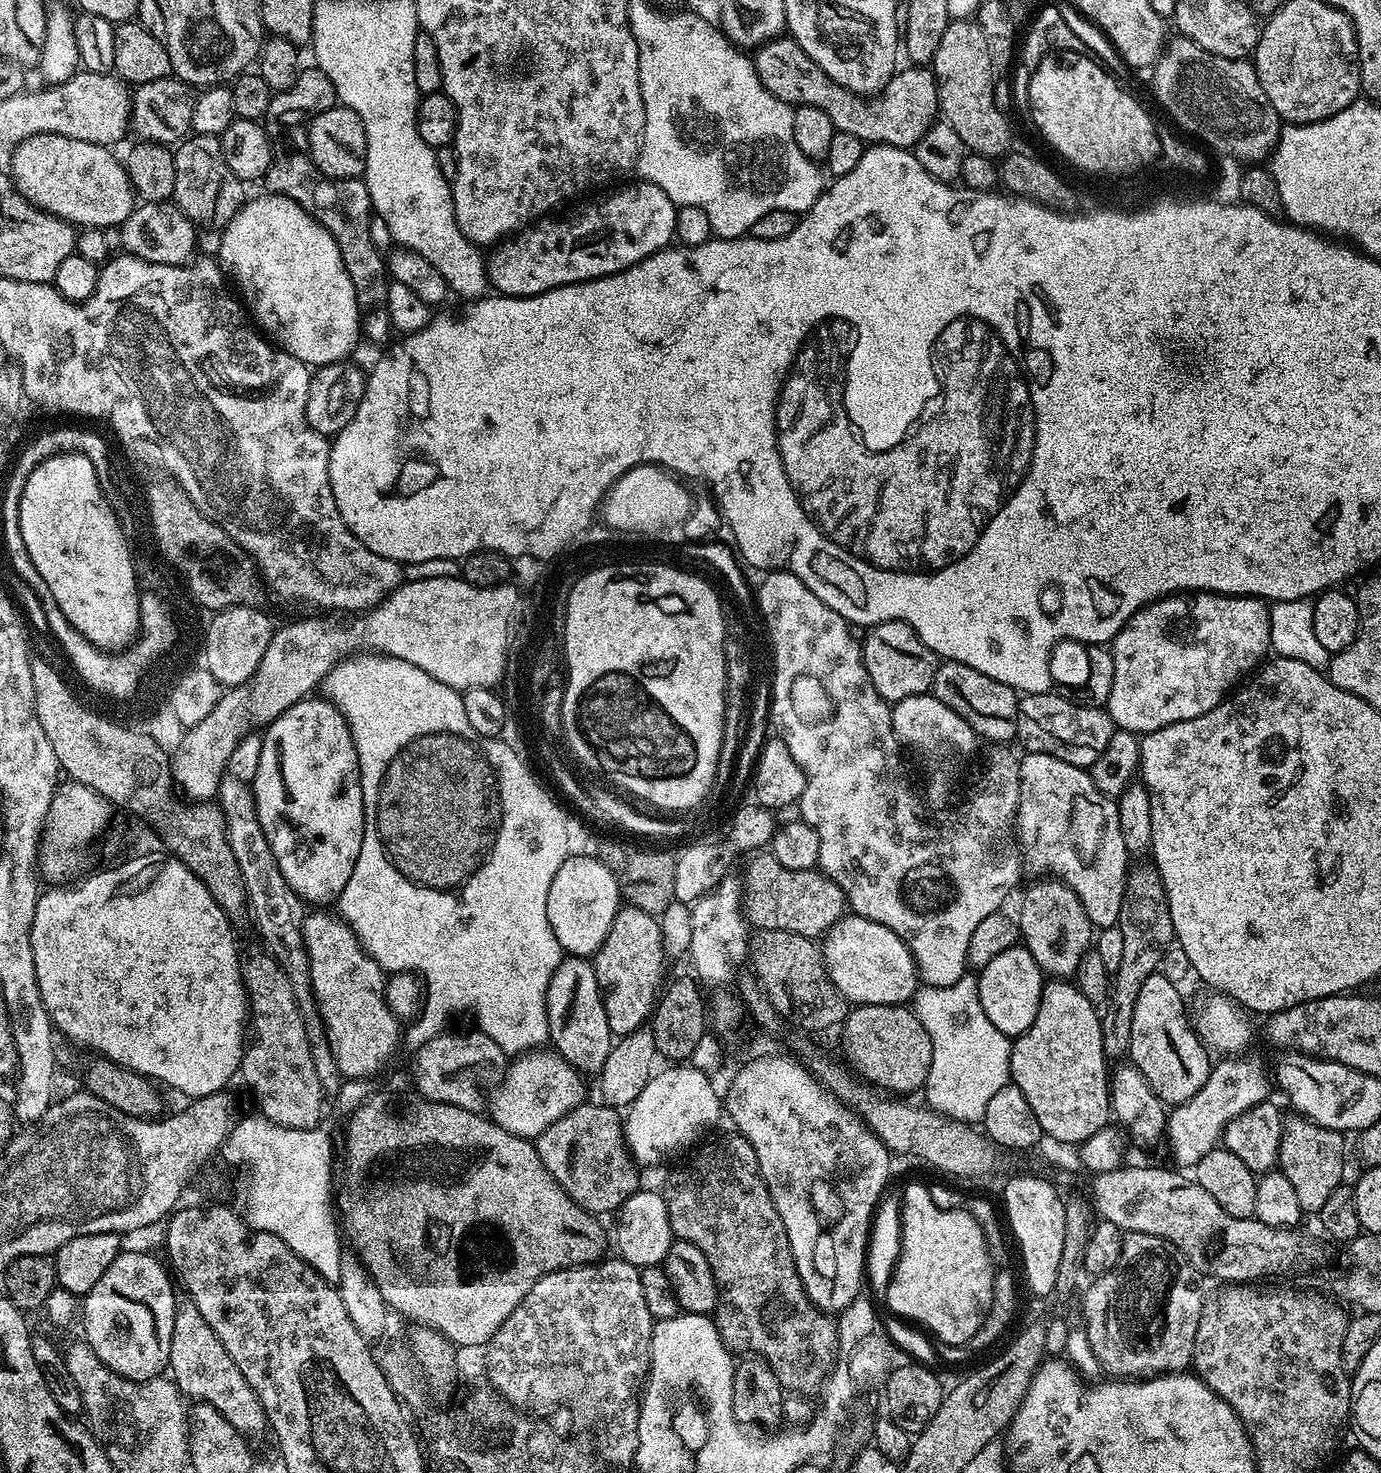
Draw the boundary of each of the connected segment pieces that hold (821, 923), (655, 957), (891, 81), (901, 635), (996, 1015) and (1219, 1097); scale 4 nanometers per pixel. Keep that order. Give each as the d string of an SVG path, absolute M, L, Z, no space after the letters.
M756 854L743 879L743 908L753 929L764 932L793 932L813 938L823 937L846 914L844 891L819 870L786 870L778 858Z
M621 907L610 926L610 934L606 934L602 946L596 951L594 967L604 999L606 1022L610 1022L613 1037L619 1038L645 1027L658 1003L665 983L664 932L660 923L646 910Z
M784 34L759 45L754 52L754 63L756 77L762 82L762 86L766 86L766 90L770 90L770 94L774 94L774 98L793 106L818 106L818 110L828 115L837 132L854 134L854 138L862 138L868 146L889 144L895 148L915 149L922 134L926 134L928 127L936 123L940 112L936 76L928 66L901 67L888 79L888 84L875 94L851 92L846 86L834 82L834 78L830 78L830 74L826 74L826 70L822 70L822 66L818 66L818 62L814 62L814 58L810 58L810 54L806 54L806 50L802 50L796 40Z
M887 620L881 624L871 625L862 636L862 655L866 674L874 682L874 690L883 700L895 702L902 698L925 695L934 682L938 667L938 657L918 638L918 634L909 624L900 620Z
M1017 946L998 954L998 958L979 969L978 998L982 998L982 1010L986 1010L986 1018L990 1018L990 1022L994 1022L1002 1034L1015 1038L1034 1022L1045 983L1045 973L1041 972L1038 962L1034 962L1030 950Z
M1224 1058L1220 1060L1221 1064L1219 1062L1213 1063L1212 1070L1209 1072L1202 1090L1198 1090L1198 1094L1194 1094L1194 1098L1175 1105L1167 1113L1166 1140L1168 1138L1168 1148L1172 1151L1173 1158L1181 1164L1177 1164L1181 1169L1191 1169L1204 1154L1209 1154L1212 1148L1217 1147L1221 1143L1226 1126L1231 1120L1238 1118L1238 1114L1265 1103L1269 1099L1269 1077L1264 1077L1264 1072L1258 1065L1251 1064L1250 1061L1244 1059L1246 1058Z

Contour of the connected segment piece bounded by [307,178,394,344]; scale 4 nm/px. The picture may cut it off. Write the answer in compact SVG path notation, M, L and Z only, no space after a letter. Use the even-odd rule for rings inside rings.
M326 178L322 190L329 193L330 202L326 206L323 197L318 196L314 205L307 208L307 211L336 239L336 245L344 253L344 265L352 279L356 301L360 307L360 327L363 339L365 341L368 339L372 344L380 344L394 332L392 319L388 313L390 275L385 257L371 244L368 233L370 218L373 215L372 199L368 188L360 178L338 181Z

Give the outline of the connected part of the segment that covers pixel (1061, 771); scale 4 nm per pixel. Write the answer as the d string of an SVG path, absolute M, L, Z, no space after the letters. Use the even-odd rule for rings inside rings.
M1028 752L1025 760L1019 761L1020 766L1020 794L1018 803L1020 803L1020 816L1018 812L1018 824L1020 820L1020 836L1028 844L1037 844L1040 848L1048 851L1048 864L1053 868L1055 875L1063 880L1066 886L1070 886L1070 890L1074 890L1074 894L1078 894L1078 898L1082 902L1082 906L1086 910L1086 914L1090 918L1090 922L1097 929L1115 928L1120 922L1120 911L1124 905L1124 887L1128 884L1128 873L1130 871L1130 857L1126 850L1126 842L1122 842L1122 826L1118 826L1118 810L1116 809L1116 800L1111 796L1104 796L1102 790L1098 790L1098 786L1094 786L1091 775L1085 769L1074 766L1070 762L1062 762L1062 758L1054 758L1050 754L1042 754L1041 752Z

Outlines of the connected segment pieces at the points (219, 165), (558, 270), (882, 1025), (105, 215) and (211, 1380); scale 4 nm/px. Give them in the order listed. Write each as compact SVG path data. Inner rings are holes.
M189 135L174 148L174 194L172 200L182 209L193 224L209 224L215 230L223 230L240 213L246 203L245 181L240 180L226 166L222 158L219 136Z
M639 182L640 184L628 184L625 188L620 188L617 192L612 192L609 196L601 198L597 204L588 204L581 210L580 216L576 216L573 220L552 220L553 218L544 218L535 226L530 226L518 235L514 236L509 242L503 243L487 261L488 265L488 279L491 287L497 293L506 296L537 296L543 292L554 290L558 286L566 286L567 284L580 284L583 280L597 280L599 276L613 276L622 270L632 268L638 262L642 262L646 258L650 258L656 252L663 252L665 248L673 243L676 235L676 213L677 205L672 203L672 199L658 187L657 184L650 184L647 182Z
M861 1004L849 1011L842 1031L843 1059L859 1079L888 1094L919 1093L923 1089L930 1074L932 1047L926 1026L922 1026L911 1007L902 1004Z
M31 136L15 145L13 152L12 182L36 208L81 229L121 225L132 213L132 183L111 147L65 136Z
M184 1298L177 1303L174 1314L174 1334L170 1334L171 1379L175 1380L180 1395L192 1402L209 1404L245 1438L253 1438L268 1428L268 1415L252 1387L242 1378L242 1370L234 1366L234 1358L226 1354L226 1346L218 1342L218 1334L206 1326L206 1318L198 1314L192 1301Z

